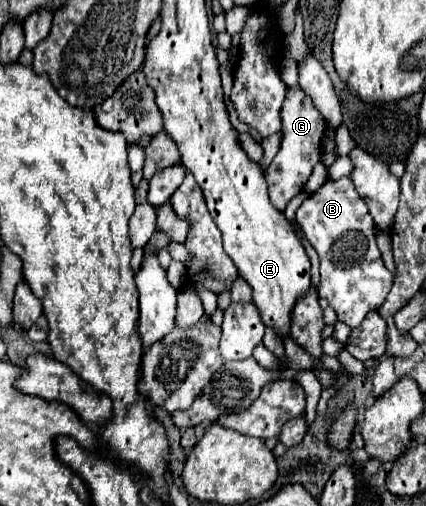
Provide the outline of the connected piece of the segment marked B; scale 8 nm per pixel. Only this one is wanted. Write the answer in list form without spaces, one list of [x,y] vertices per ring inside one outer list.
[[[351,178],[327,180],[297,210],[297,224],[319,254],[321,284],[319,296],[329,302],[337,318],[355,328],[367,312],[377,310],[393,286],[393,274],[385,268],[375,244],[375,224],[365,200],[353,188]]]

